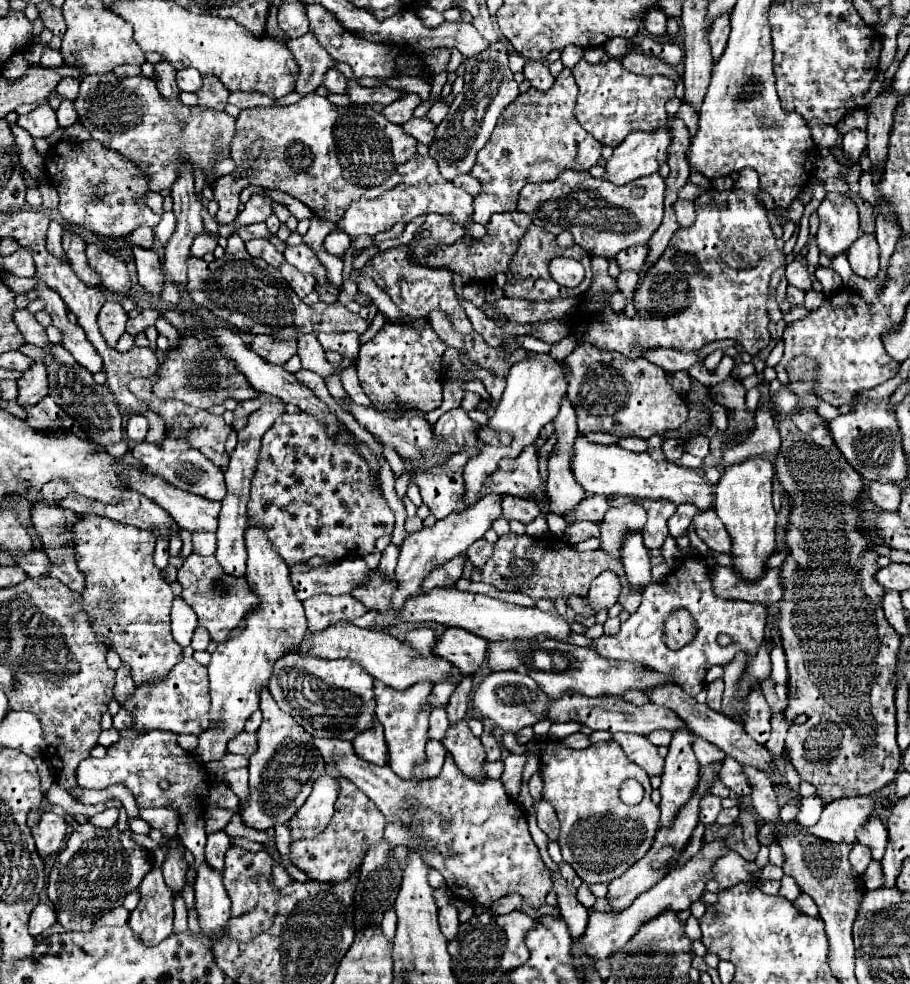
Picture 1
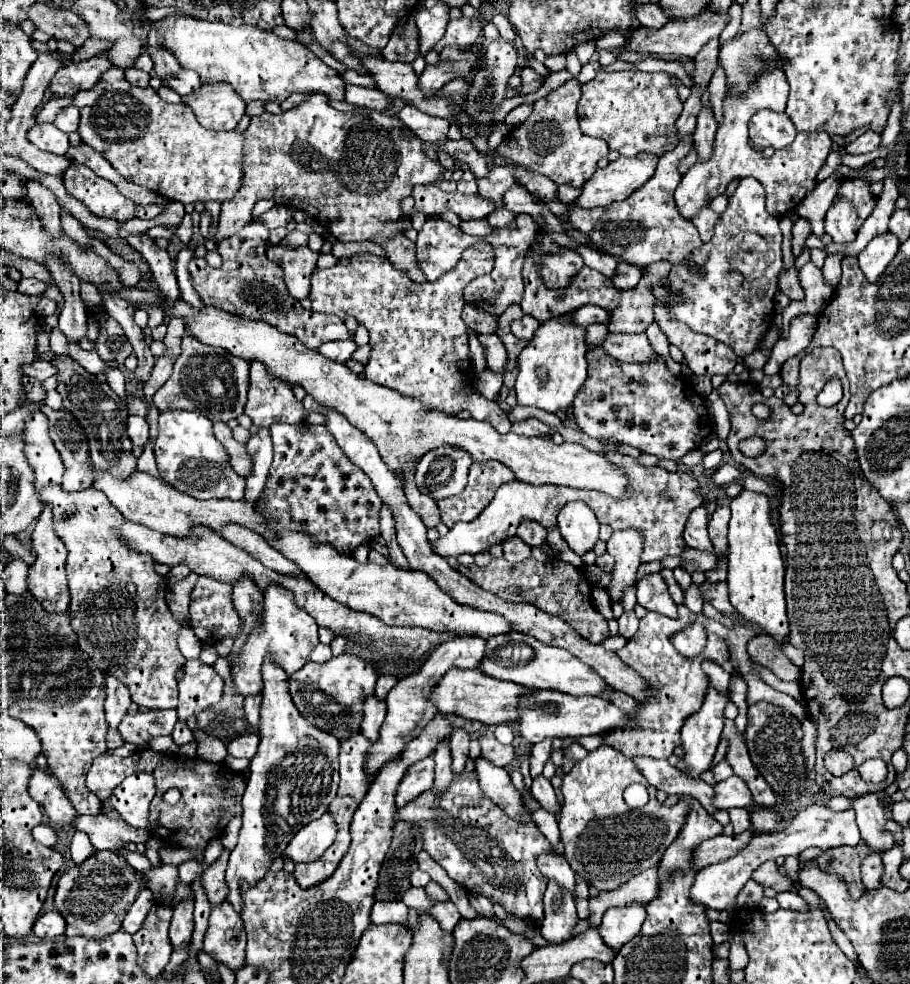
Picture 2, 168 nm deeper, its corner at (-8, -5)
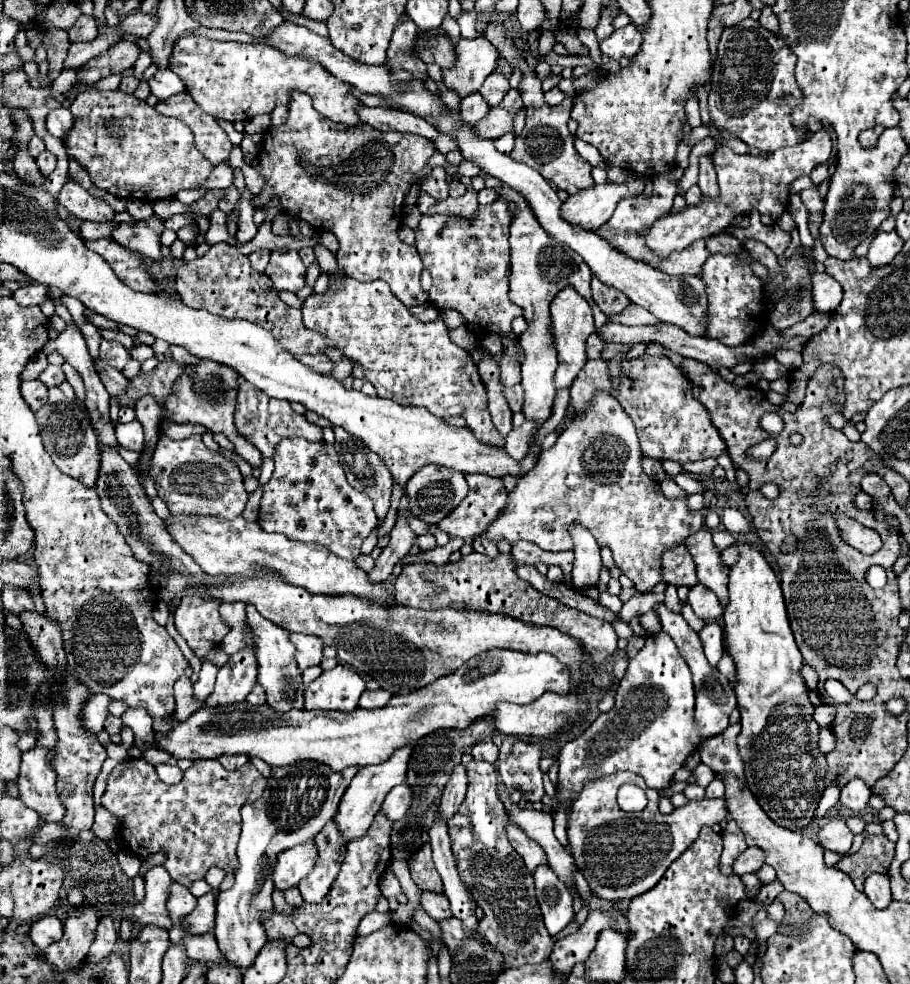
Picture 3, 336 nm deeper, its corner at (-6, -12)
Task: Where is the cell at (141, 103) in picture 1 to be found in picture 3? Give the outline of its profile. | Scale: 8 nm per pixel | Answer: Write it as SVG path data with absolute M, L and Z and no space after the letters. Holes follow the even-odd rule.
M121 90L81 92L81 94L77 94L77 98L73 100L69 110L75 118L75 124L63 136L63 144L67 148L67 154L71 158L75 158L89 172L89 178L97 188L101 188L109 194L115 194L119 198L153 202L153 200L173 198L179 190L203 190L205 180L209 178L211 170L215 168L195 148L191 130L183 122L179 122L177 118L161 116L147 102L137 100L135 96L125 94Z

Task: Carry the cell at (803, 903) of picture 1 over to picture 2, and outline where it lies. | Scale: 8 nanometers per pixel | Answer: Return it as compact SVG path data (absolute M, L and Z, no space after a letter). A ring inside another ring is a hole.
M781 891L781 893L777 893L775 897L777 897L777 901L779 901L779 905L781 905L783 909L797 909L797 911L807 911L807 909L809 909L809 903L807 903L803 897L799 897L797 893Z

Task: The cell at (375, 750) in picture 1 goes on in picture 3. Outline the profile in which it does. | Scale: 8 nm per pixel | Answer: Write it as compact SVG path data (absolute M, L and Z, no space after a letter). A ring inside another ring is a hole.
M365 690L359 700L359 708L381 708L389 702L391 694L385 690Z

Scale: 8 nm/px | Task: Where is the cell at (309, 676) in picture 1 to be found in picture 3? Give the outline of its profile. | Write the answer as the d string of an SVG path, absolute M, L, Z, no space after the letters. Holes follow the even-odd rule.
M345 664L323 672L305 690L305 710L341 710L357 708L359 696L365 690L365 680Z

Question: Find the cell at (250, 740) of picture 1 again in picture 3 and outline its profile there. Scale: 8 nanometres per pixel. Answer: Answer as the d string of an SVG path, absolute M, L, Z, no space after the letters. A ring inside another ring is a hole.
M237 754L237 756L221 756L219 762L221 762L221 766L227 768L227 770L239 770L245 762L249 762L249 758L243 756L243 754Z

